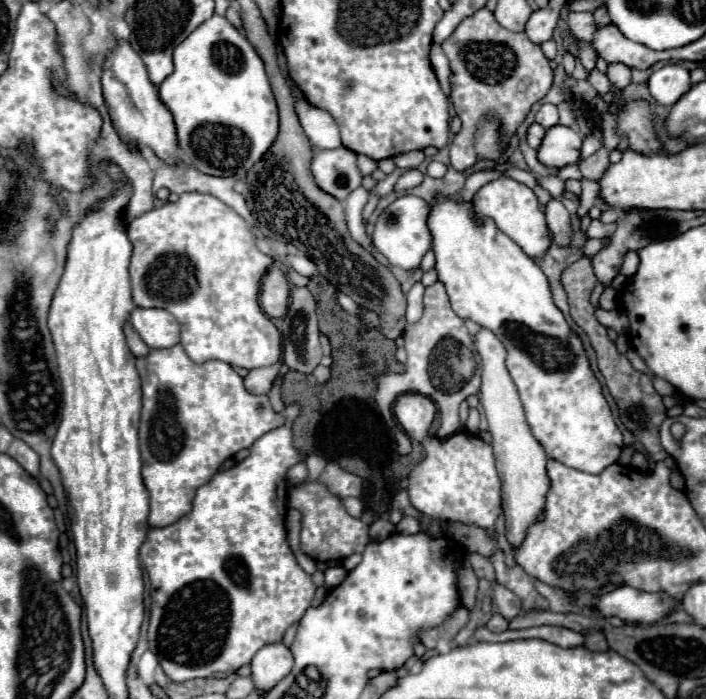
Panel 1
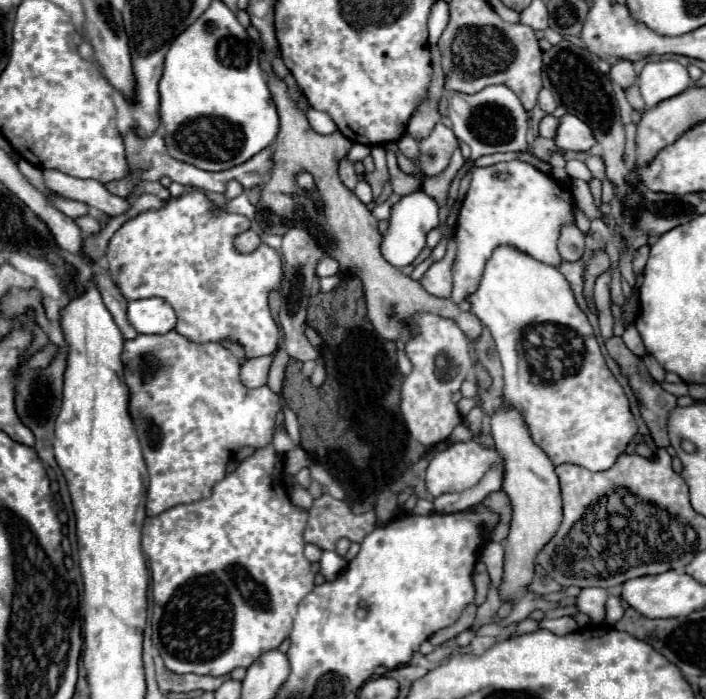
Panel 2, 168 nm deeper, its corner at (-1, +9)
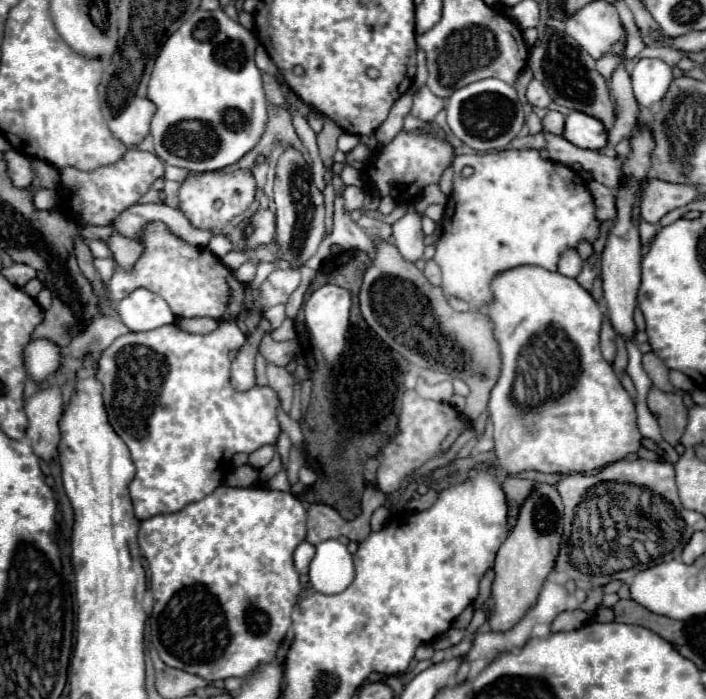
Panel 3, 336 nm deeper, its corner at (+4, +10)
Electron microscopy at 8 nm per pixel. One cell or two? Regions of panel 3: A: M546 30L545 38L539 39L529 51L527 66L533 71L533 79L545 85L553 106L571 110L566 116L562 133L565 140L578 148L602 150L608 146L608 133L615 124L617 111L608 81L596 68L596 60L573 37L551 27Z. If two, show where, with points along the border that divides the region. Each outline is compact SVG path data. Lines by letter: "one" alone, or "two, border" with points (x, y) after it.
A: two, border (571, 111), (583, 111), (598, 119), (608, 132)

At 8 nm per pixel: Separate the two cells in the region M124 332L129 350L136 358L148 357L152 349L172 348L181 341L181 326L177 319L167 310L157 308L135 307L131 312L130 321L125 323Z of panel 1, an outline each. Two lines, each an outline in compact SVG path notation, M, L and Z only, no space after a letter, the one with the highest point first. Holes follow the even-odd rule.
M135 307L130 323L152 349L167 349L180 344L181 326L167 310Z
M130 321L125 323L124 327L125 337L127 337L127 344L129 346L129 350L133 352L134 357L148 357L148 354L151 353L152 348L149 348L145 341L141 339L141 336L134 330L133 325Z

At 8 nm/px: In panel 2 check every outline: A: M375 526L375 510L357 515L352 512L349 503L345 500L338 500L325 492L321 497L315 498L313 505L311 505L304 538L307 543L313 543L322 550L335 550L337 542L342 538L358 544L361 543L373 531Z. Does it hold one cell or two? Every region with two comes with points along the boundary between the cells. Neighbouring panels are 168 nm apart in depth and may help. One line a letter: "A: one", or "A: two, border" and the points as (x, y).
A: one

